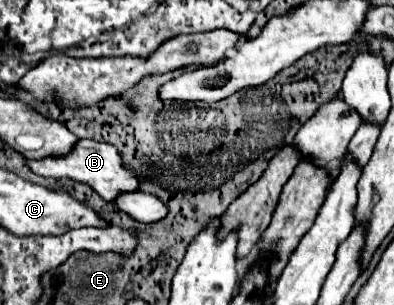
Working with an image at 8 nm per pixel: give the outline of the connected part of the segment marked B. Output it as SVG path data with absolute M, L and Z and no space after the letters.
M79 140L77 148L73 148L69 156L61 156L61 160L57 160L57 156L53 158L47 156L45 160L25 160L25 164L29 164L29 170L33 174L39 174L45 178L71 178L75 182L89 184L107 202L111 202L121 192L135 192L139 188L139 178L121 164L121 156L117 148L107 142Z

